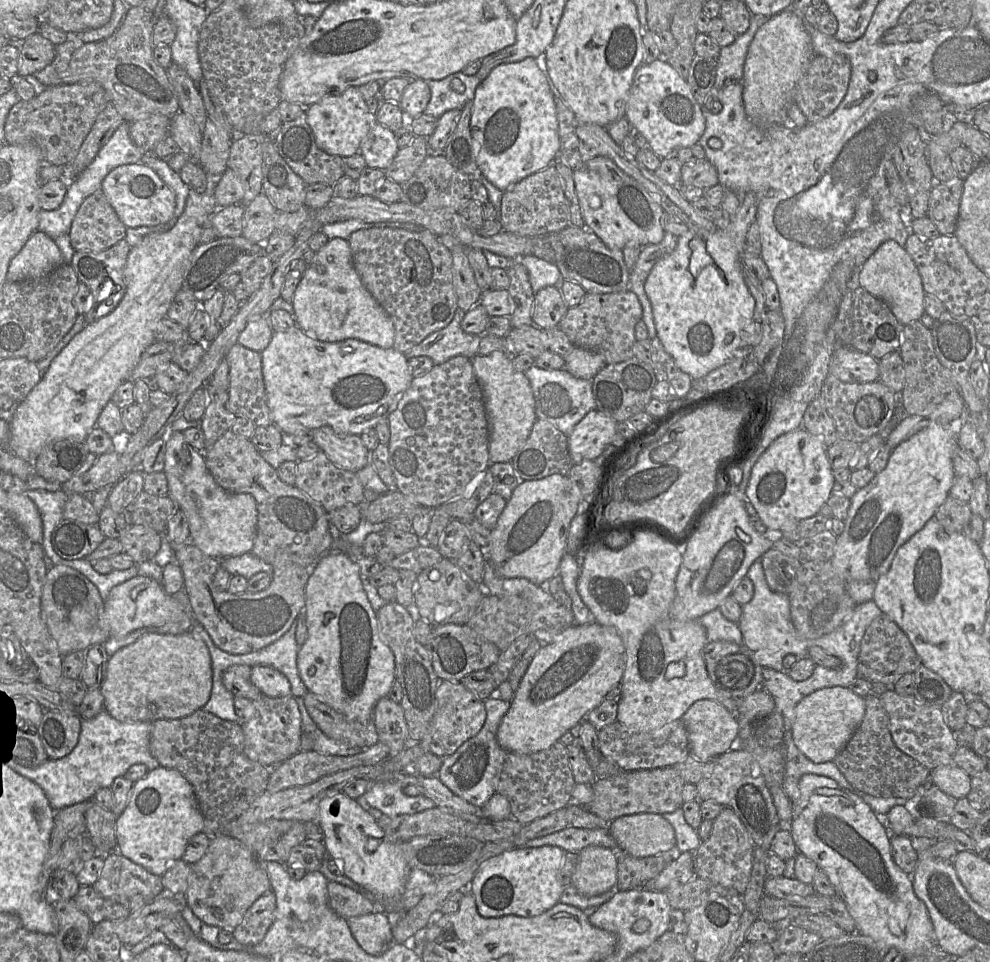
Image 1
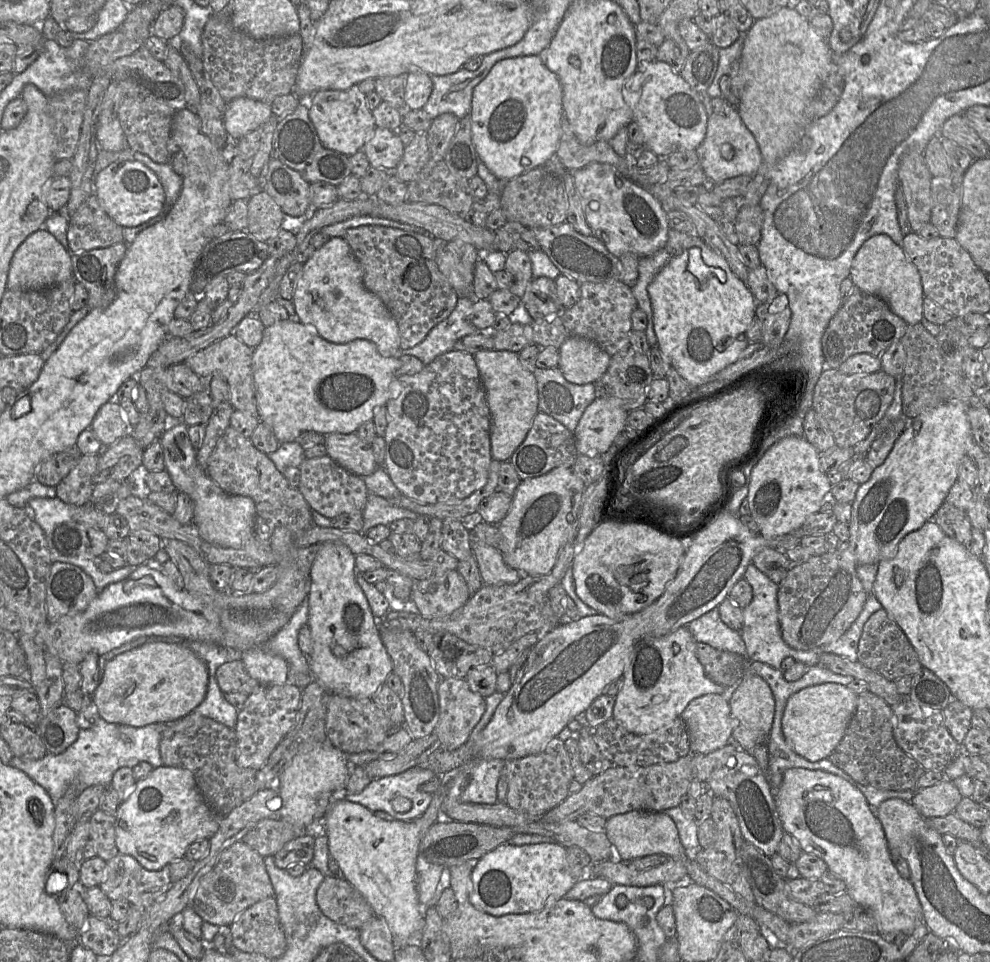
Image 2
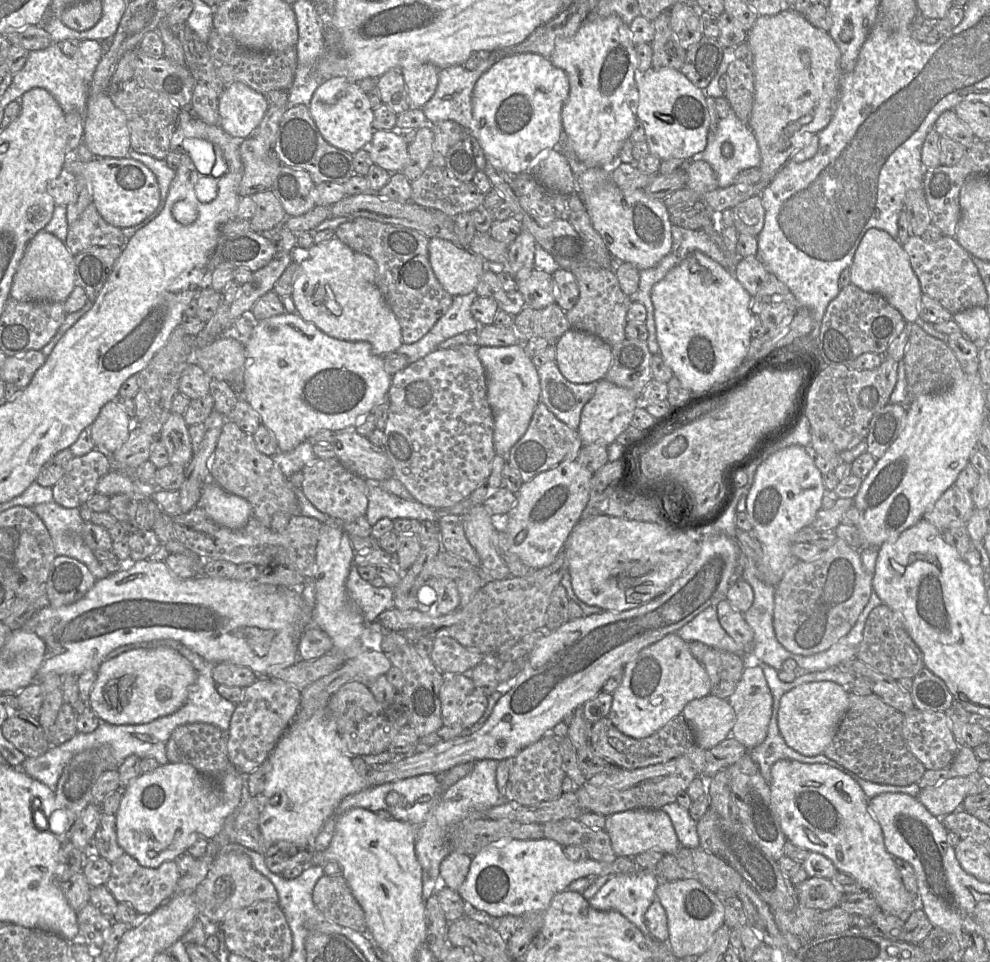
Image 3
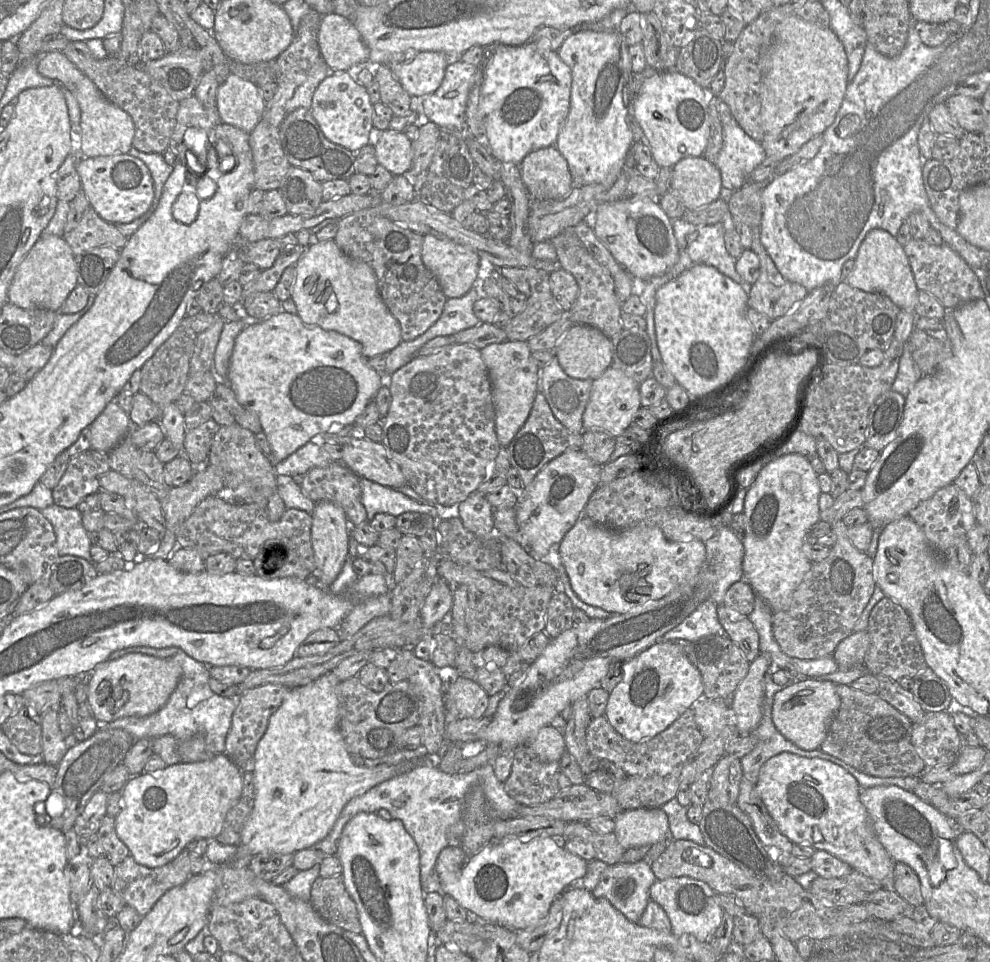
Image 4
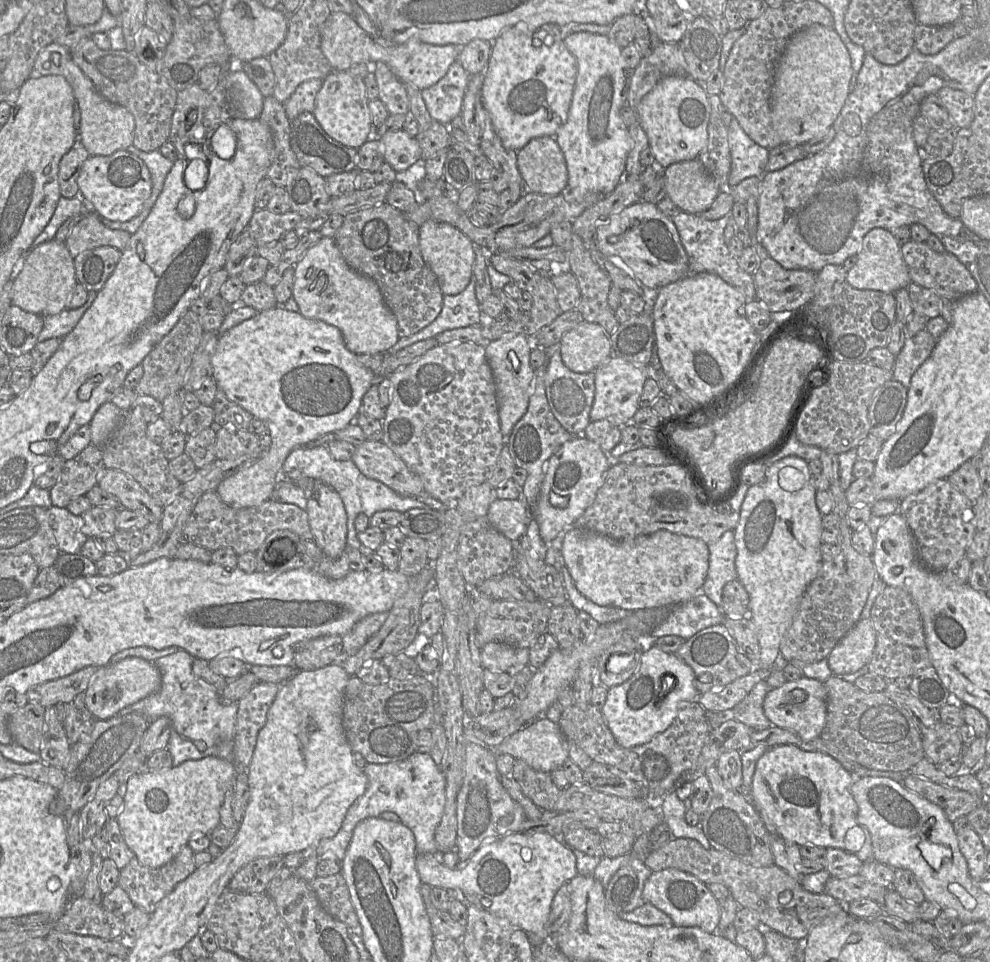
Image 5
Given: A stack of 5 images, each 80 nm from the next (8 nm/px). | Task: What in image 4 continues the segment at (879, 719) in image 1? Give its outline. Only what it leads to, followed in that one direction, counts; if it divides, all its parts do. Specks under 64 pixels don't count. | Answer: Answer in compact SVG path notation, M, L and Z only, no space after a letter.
M836 684L840 707L820 750L860 772L875 777L919 776L927 768L911 743L913 723L877 693L866 694L850 685Z

